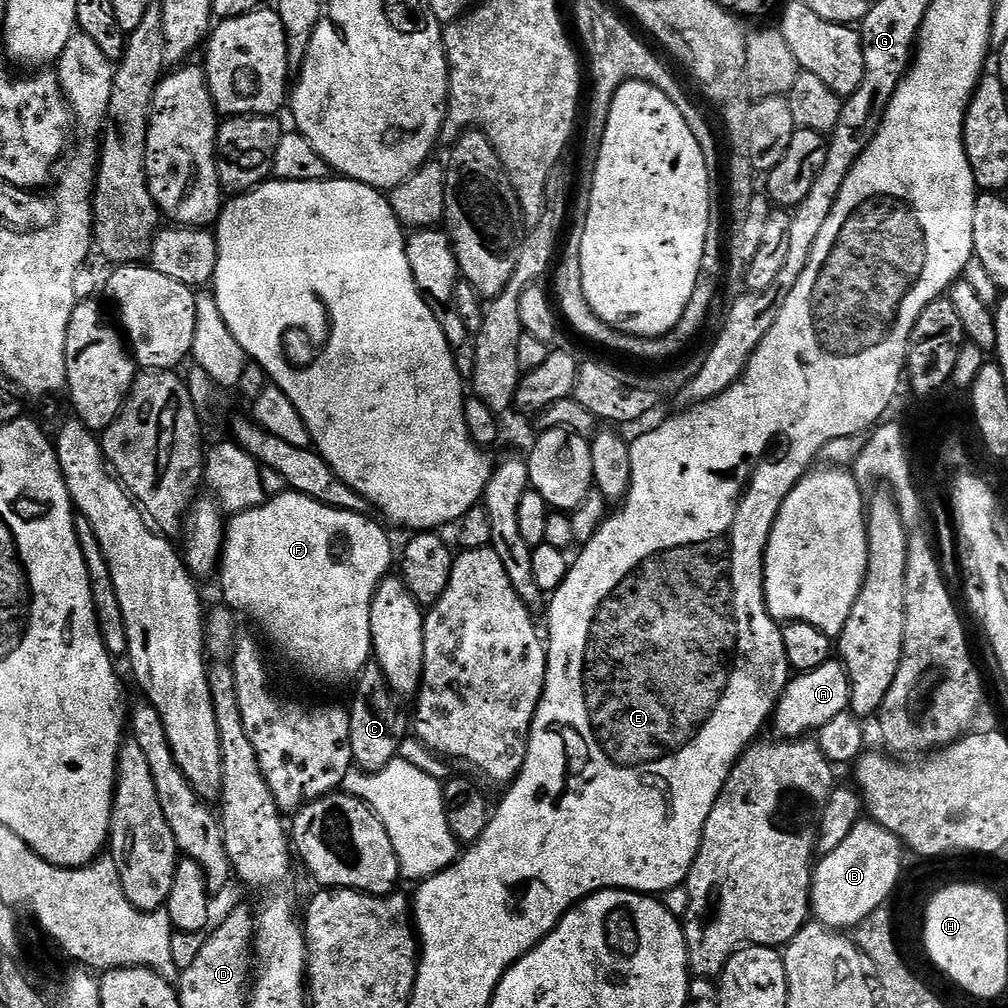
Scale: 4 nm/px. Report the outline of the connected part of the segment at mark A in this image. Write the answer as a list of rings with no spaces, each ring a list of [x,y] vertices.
[[[829,658],[822,666],[809,672],[799,673],[795,678],[789,679],[774,708],[777,732],[775,735],[780,738],[807,737],[811,728],[812,731],[818,730],[826,726],[830,718],[845,715],[849,711],[849,696],[848,674],[844,671],[844,666],[839,659]]]

